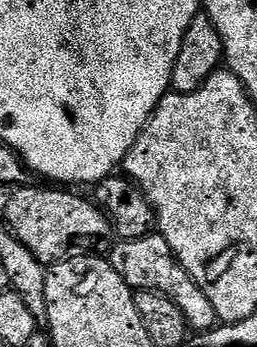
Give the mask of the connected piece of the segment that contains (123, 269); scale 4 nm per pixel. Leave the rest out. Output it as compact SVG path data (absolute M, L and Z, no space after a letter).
M153 231L147 237L133 241L117 240L111 246L110 260L114 271L118 271L118 275L122 275L122 279L134 291L150 289L154 293L161 293L163 297L169 297L182 311L182 315L186 315L189 330L207 331L216 328L218 318L210 299L206 299L202 287L190 279L186 267L182 267L170 243L166 243L159 232Z

